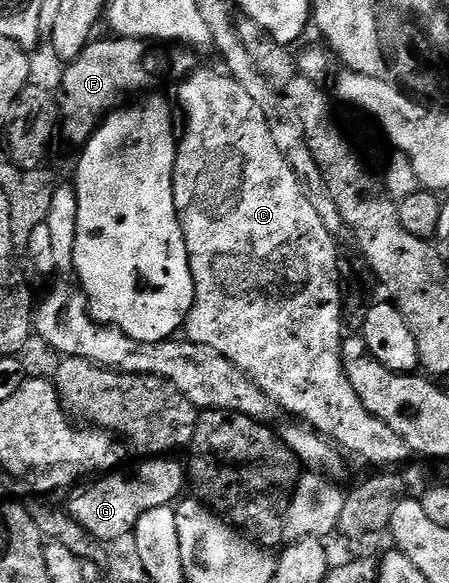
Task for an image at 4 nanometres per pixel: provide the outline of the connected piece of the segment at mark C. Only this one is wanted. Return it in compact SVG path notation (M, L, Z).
M197 68L195 73L185 77L179 82L176 97L180 100L180 109L188 120L188 126L178 141L176 151L176 171L172 174L172 186L174 187L174 203L176 212L180 214L180 226L186 239L188 248L187 256L190 259L192 278L194 279L194 303L188 312L186 322L189 331L189 341L214 347L222 356L229 357L252 381L260 387L263 393L272 398L281 410L293 413L293 418L307 423L316 433L331 439L341 450L349 453L361 453L372 465L380 465L381 470L388 471L393 467L400 467L409 460L410 450L406 442L382 419L370 415L366 407L358 399L354 387L350 385L350 379L344 373L344 360L340 354L342 334L346 326L342 320L342 285L340 281L340 265L336 262L336 245L332 233L326 231L326 223L314 211L314 203L310 203L308 192L300 180L299 175L290 167L288 160L278 151L278 143L274 143L274 135L270 135L270 127L266 123L266 115L262 115L262 107L254 103L254 99L227 72L215 73L212 69Z

